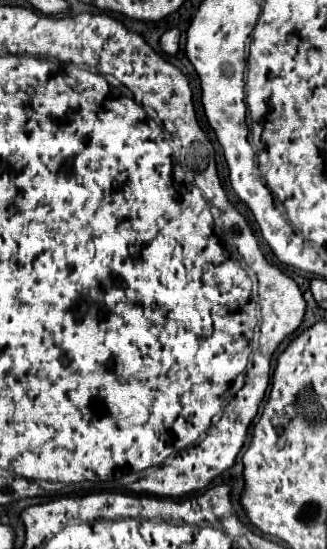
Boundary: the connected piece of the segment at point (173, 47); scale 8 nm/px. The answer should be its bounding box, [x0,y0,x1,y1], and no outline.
[160,28,180,56]

